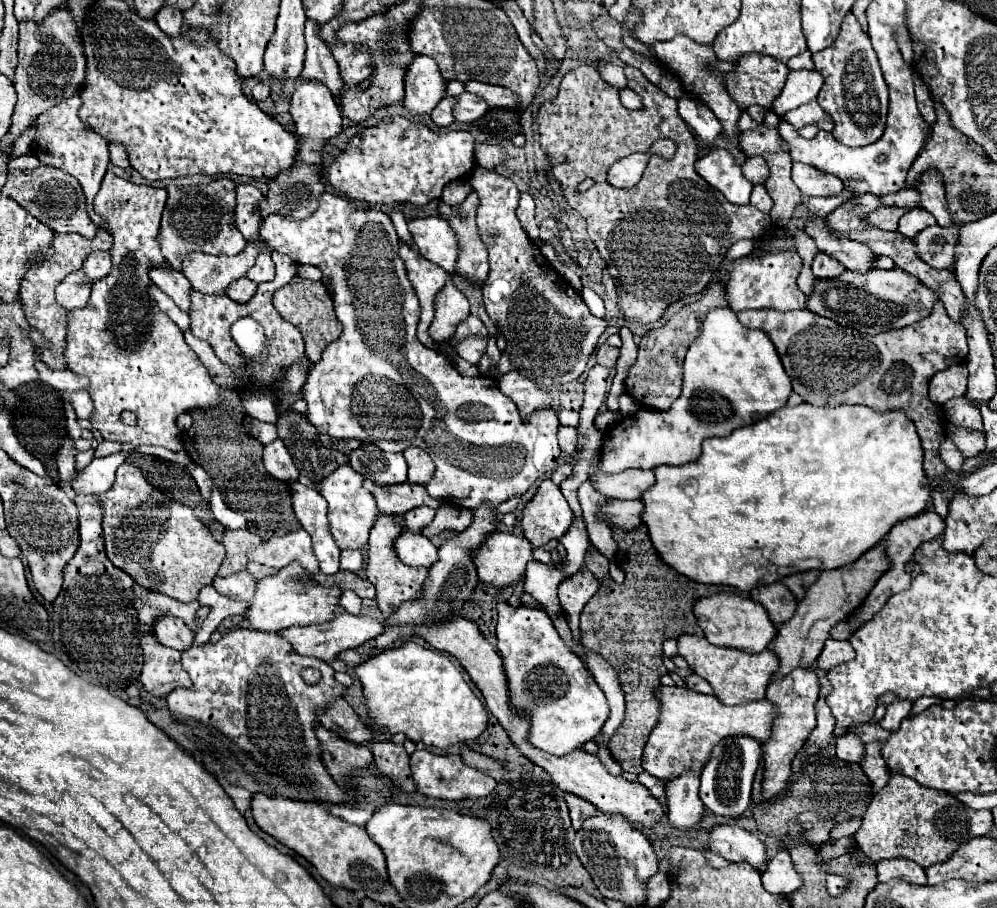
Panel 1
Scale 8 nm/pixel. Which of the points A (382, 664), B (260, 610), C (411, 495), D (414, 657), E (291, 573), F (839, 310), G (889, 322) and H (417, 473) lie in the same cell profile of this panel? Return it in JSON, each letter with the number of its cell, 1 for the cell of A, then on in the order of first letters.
{"A":1,"B":2,"C":3,"D":1,"E":2,"F":4,"G":4,"H":5}

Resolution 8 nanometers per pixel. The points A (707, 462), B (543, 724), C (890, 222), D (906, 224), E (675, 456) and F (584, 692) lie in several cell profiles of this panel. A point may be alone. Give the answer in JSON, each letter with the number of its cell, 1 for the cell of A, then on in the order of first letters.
{"A":1,"B":2,"C":3,"D":4,"E":5,"F":2}

